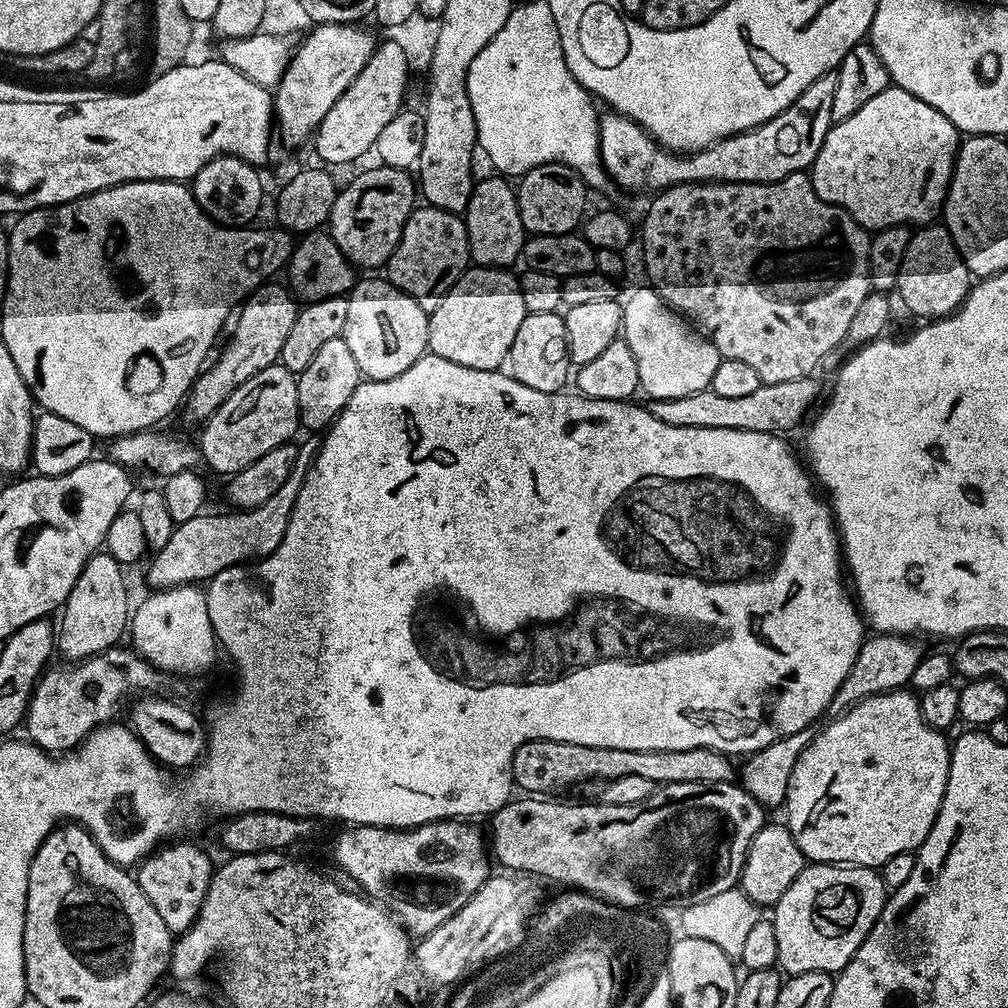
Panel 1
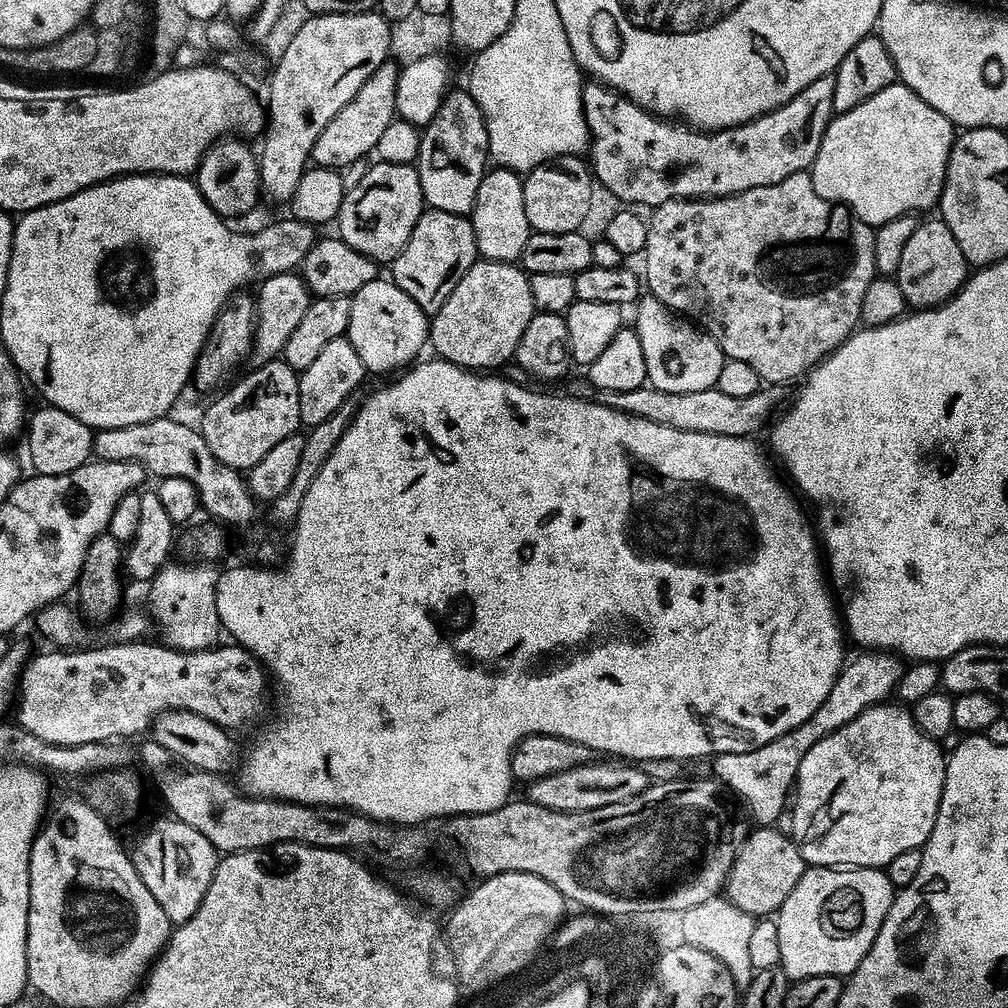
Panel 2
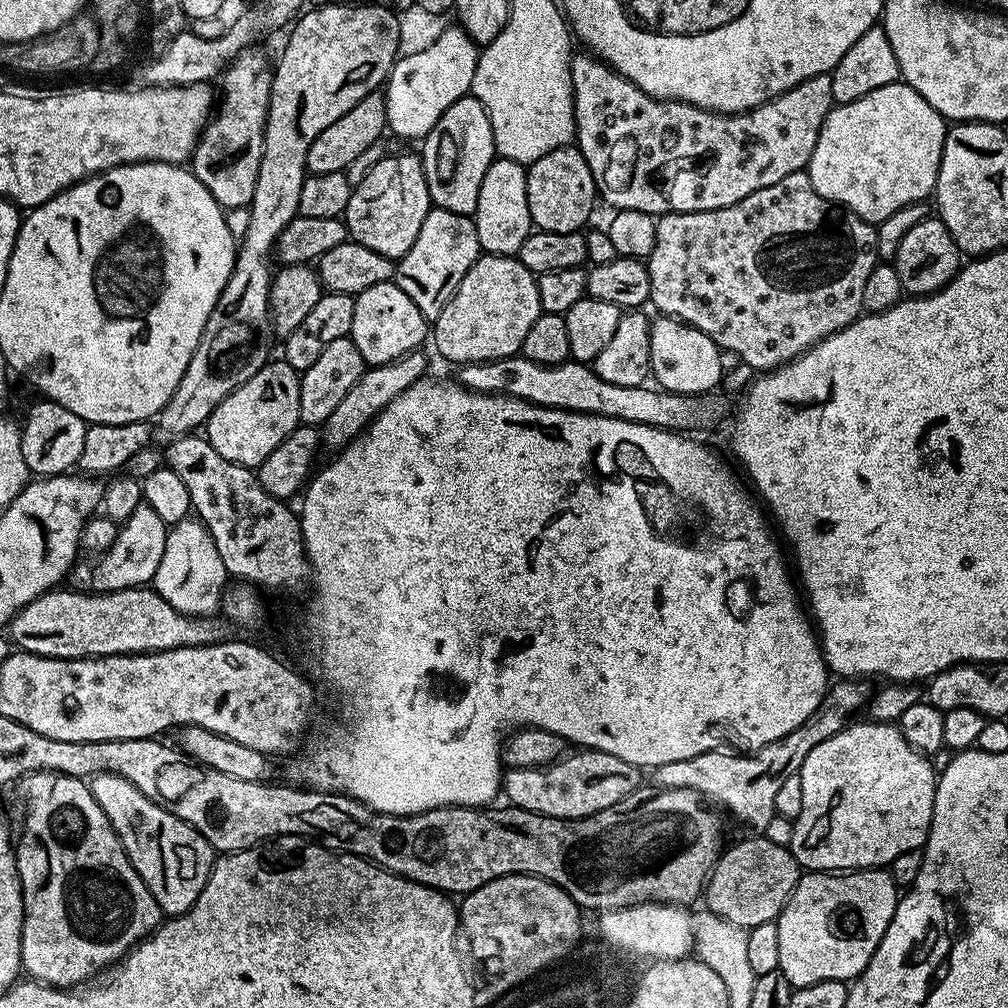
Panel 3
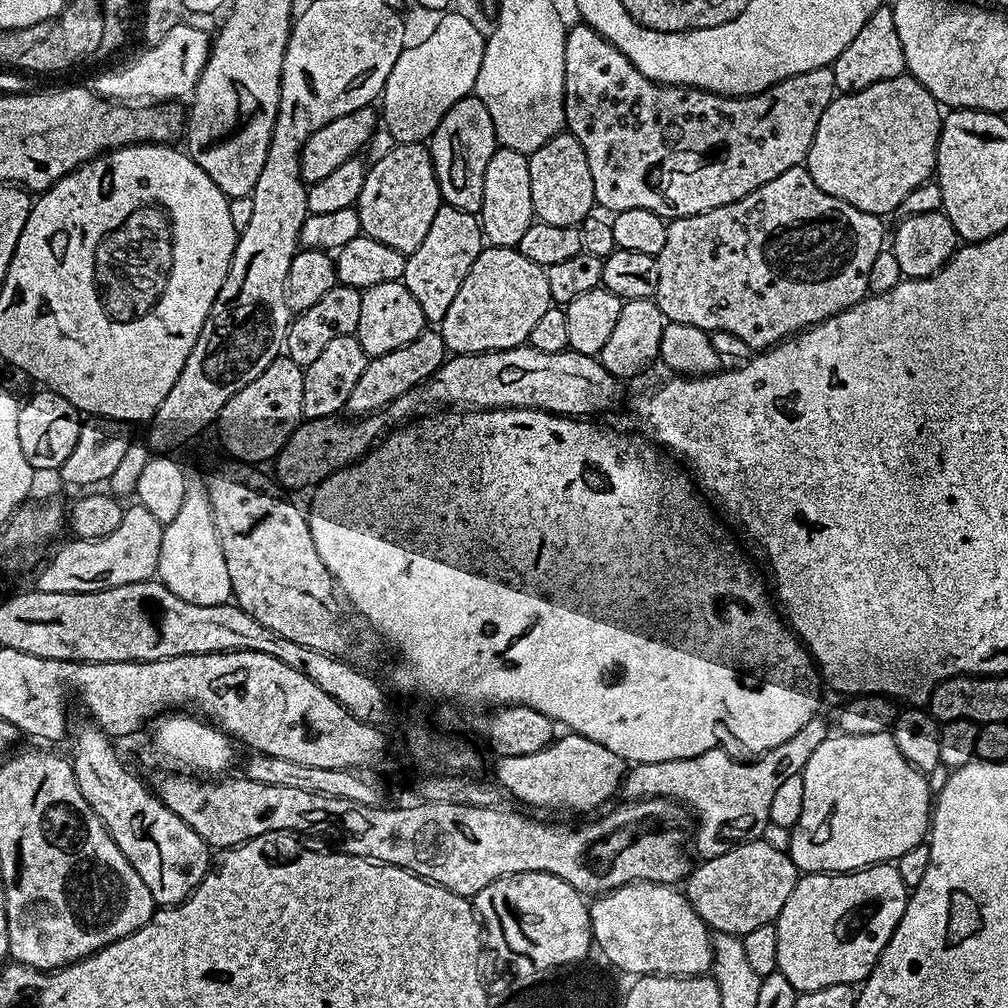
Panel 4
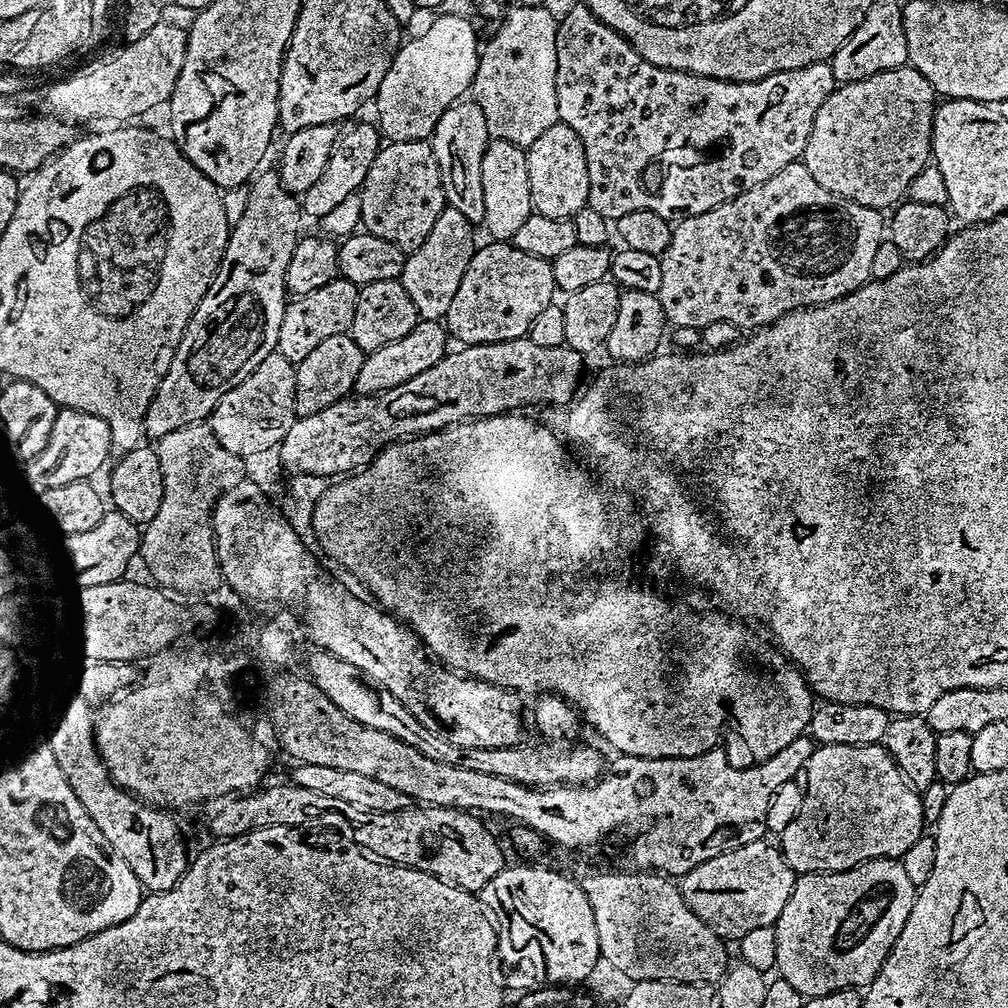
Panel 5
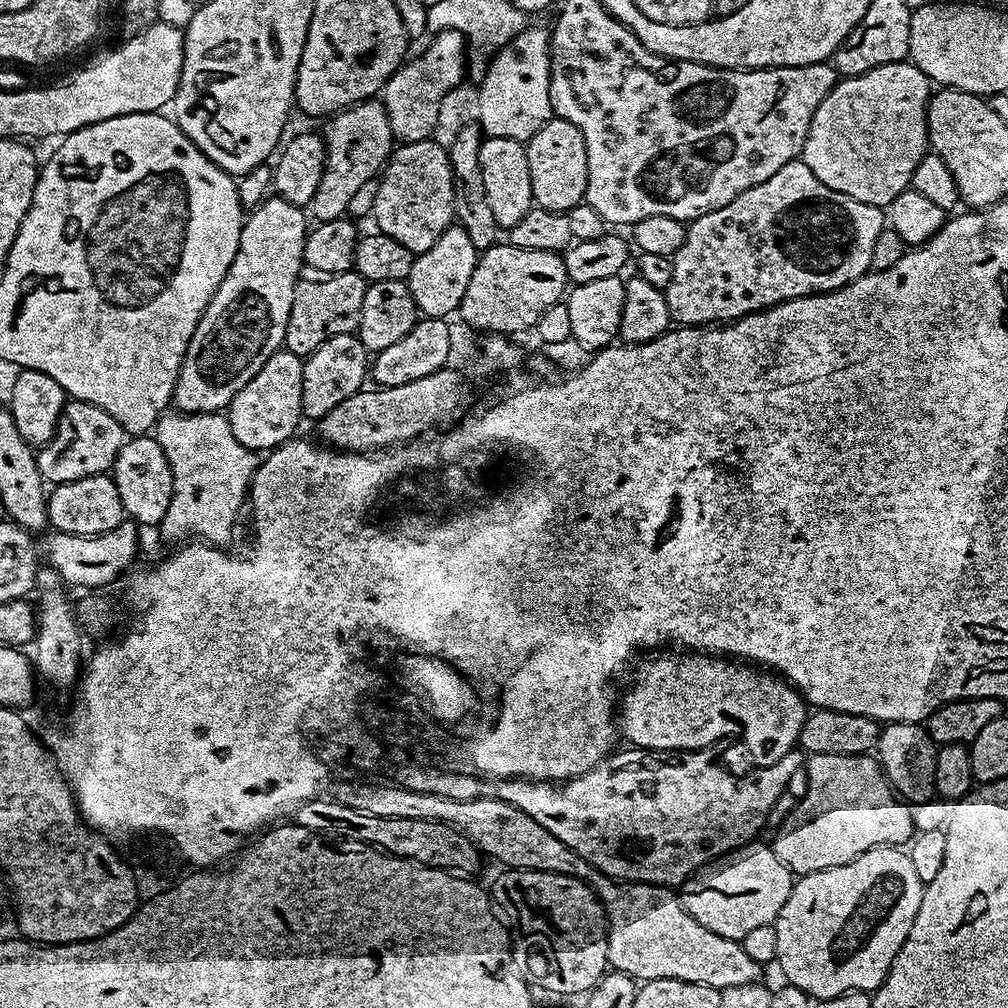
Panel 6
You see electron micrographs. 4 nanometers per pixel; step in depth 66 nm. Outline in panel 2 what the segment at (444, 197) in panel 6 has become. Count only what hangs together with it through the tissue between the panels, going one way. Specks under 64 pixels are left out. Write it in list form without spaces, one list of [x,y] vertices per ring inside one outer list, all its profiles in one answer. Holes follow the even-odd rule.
[[[376,162],[369,172],[349,187],[334,221],[335,231],[358,254],[366,254],[377,262],[391,262],[402,254],[402,246],[410,238],[418,218],[425,212],[420,175],[412,164]]]

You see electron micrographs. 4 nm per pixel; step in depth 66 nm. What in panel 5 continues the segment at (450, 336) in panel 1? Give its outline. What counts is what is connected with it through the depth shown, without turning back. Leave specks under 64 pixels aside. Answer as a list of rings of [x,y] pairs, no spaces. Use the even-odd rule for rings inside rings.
[[[510,242],[487,243],[481,243],[470,258],[446,317],[449,333],[464,346],[525,339],[534,318],[554,303],[552,295],[558,292],[549,261],[534,258],[534,254],[526,254]]]

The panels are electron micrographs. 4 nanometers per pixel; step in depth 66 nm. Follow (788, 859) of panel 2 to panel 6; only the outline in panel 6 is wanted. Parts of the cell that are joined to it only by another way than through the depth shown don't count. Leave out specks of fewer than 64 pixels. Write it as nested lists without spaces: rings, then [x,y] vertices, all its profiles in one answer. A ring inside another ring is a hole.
[[[760,843],[746,844],[713,860],[679,885],[682,906],[694,922],[702,922],[706,930],[714,930],[714,934],[722,934],[722,938],[741,942],[757,926],[776,923],[782,906],[786,906],[786,898],[790,898],[794,874],[771,846]]]

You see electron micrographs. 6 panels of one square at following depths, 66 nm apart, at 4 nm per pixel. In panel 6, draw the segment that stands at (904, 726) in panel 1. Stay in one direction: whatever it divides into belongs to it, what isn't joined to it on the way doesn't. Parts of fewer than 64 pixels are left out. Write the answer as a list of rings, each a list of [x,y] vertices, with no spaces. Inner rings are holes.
[[[818,754],[817,756],[809,755],[806,760],[806,776],[808,772],[808,793],[804,796],[804,801],[800,804],[800,809],[796,812],[796,824],[792,824],[789,828],[784,828],[776,836],[776,841],[771,841],[771,848],[776,851],[778,858],[784,865],[790,869],[797,877],[808,876],[812,872],[818,870],[826,870],[834,866],[842,866],[846,862],[850,862],[854,858],[858,858],[866,850],[871,848],[882,848],[885,846],[904,846],[911,841],[914,833],[917,831],[918,823],[912,817],[914,812],[913,805],[903,801],[892,790],[887,778],[884,777],[884,771],[880,769],[880,761],[875,755],[867,756],[843,756],[842,754]]]

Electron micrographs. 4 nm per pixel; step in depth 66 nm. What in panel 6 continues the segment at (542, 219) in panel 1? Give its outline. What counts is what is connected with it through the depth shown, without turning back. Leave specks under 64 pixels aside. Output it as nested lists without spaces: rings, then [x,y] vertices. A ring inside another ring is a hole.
[[[553,118],[526,141],[526,162],[530,166],[530,190],[535,207],[567,214],[584,200],[588,167],[586,138],[574,122]]]

